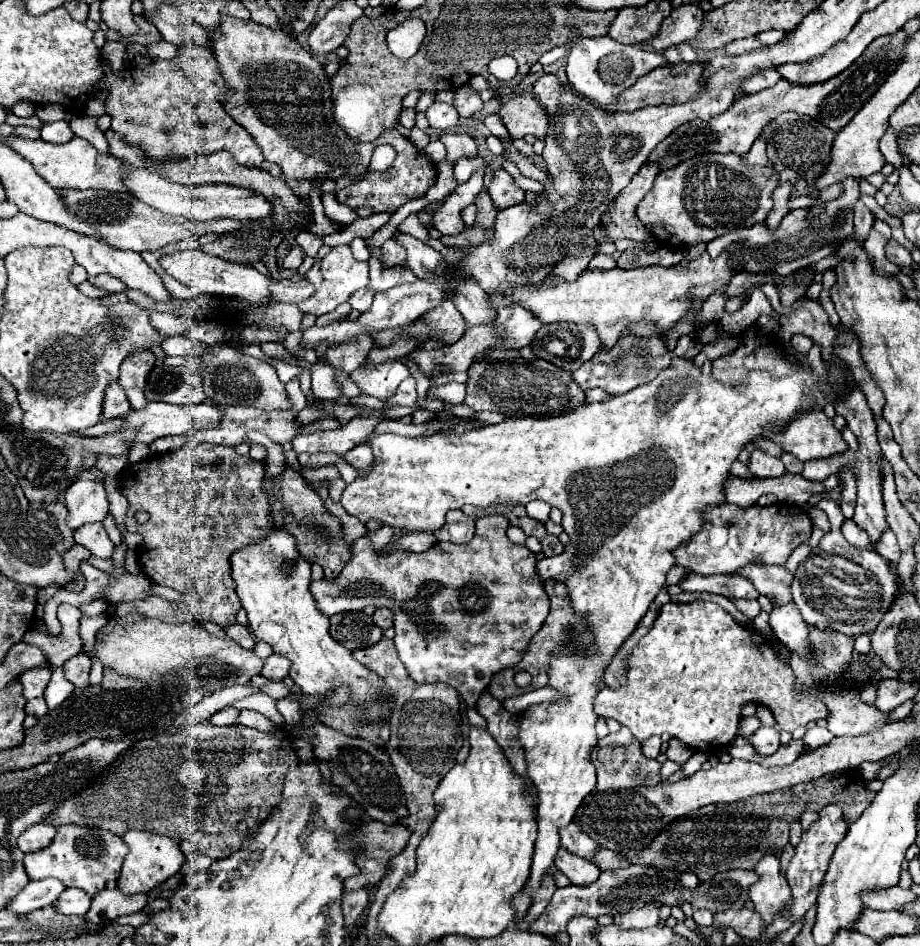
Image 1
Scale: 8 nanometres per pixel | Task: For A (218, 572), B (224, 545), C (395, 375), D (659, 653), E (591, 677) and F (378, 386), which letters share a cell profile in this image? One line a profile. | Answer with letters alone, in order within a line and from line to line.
A B
C F
D
E

